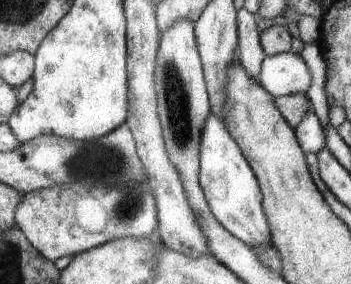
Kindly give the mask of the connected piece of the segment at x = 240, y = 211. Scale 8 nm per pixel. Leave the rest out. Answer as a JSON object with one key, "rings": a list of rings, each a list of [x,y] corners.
{"rings":[[[211,112],[203,128],[199,171],[200,182],[211,205],[212,214],[215,214],[233,235],[248,243],[248,246],[270,248],[270,223],[263,209],[263,189],[259,185],[258,176],[239,143],[232,138],[225,120],[214,112]]]}

